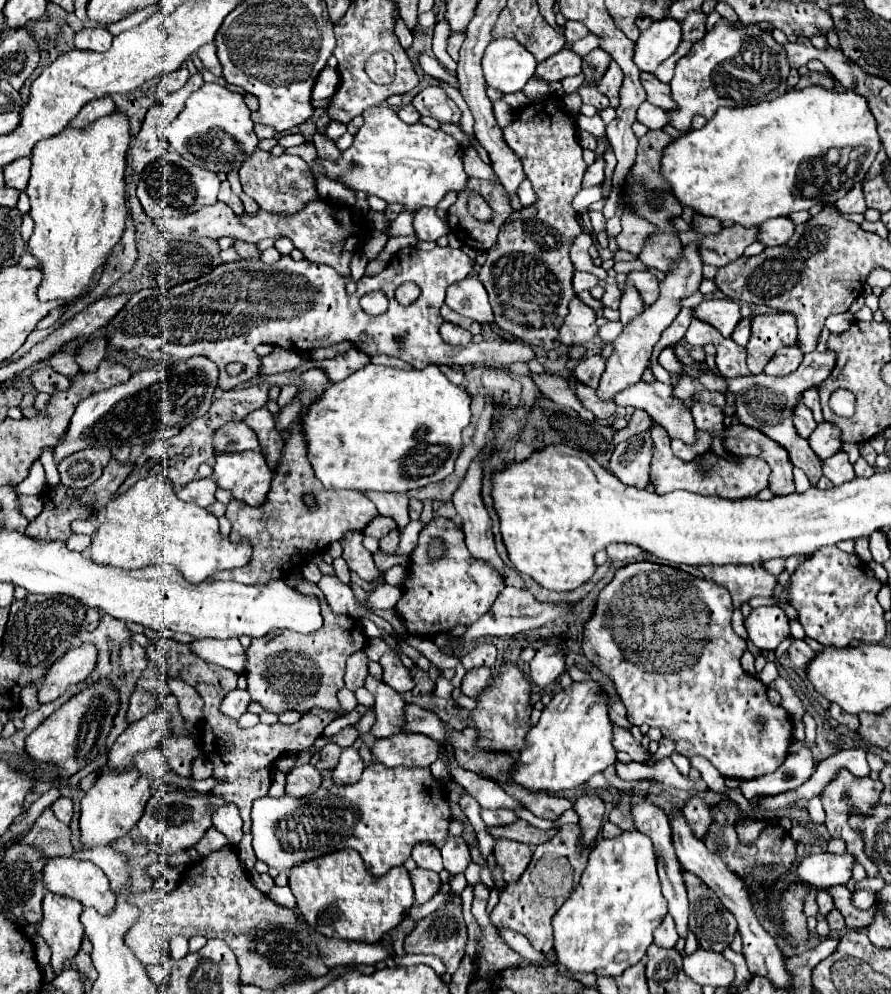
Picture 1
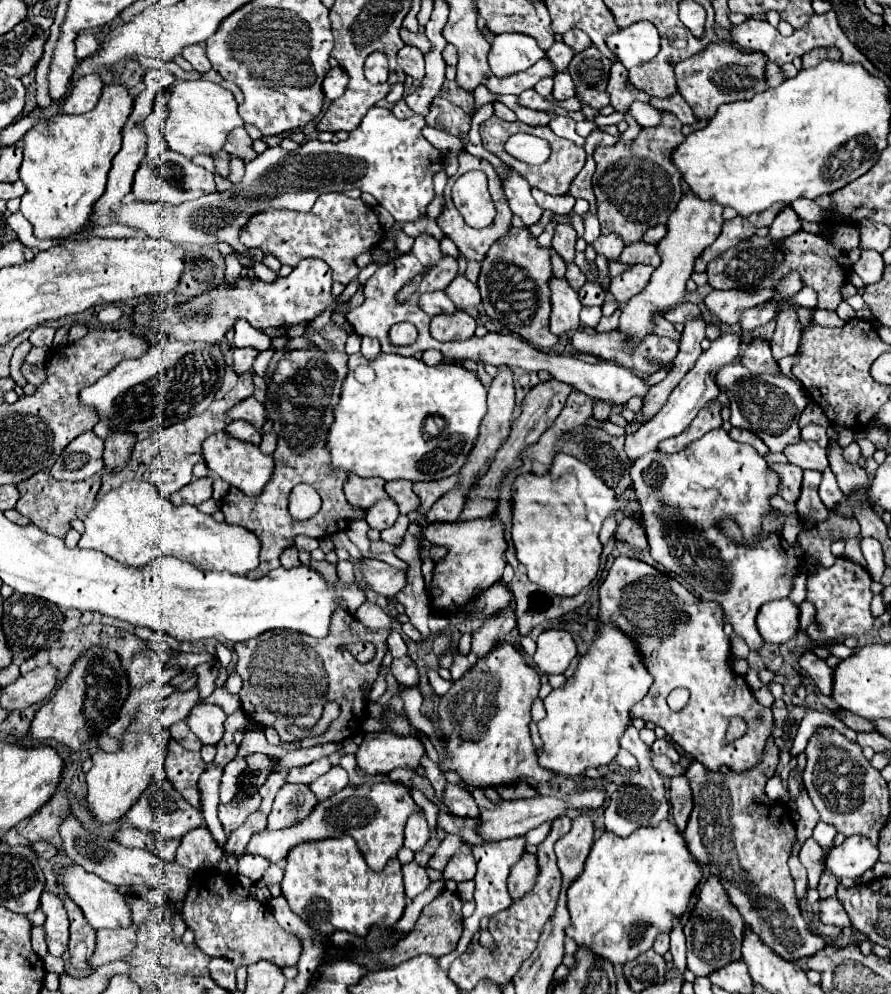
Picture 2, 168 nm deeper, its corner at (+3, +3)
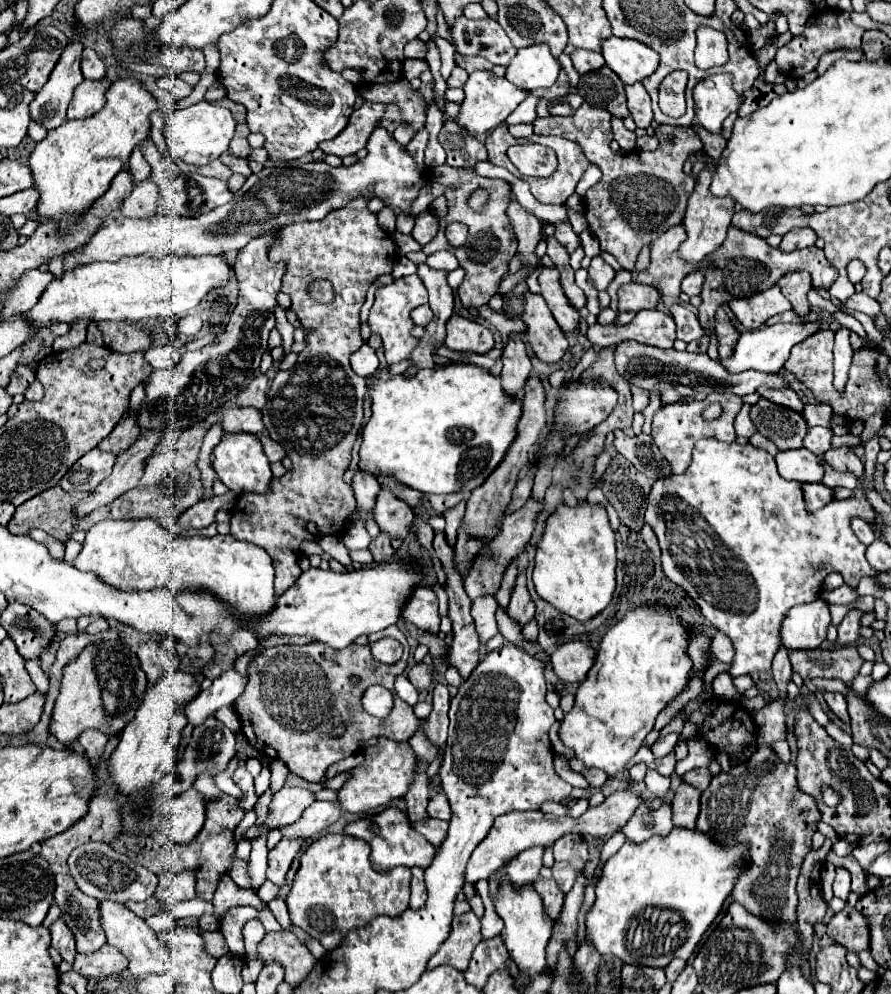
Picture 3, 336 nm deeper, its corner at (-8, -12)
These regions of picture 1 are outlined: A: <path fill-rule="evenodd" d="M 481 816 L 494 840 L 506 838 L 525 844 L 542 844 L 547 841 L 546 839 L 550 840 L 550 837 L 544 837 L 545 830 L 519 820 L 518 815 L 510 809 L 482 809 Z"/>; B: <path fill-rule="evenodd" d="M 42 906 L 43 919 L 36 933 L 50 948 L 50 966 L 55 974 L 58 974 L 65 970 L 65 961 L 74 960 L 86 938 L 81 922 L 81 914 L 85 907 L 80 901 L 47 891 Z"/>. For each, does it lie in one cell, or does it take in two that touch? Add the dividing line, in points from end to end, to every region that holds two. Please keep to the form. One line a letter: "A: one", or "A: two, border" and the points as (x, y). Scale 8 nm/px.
A: two, border (519, 820), (507, 825), (489, 828)
B: one

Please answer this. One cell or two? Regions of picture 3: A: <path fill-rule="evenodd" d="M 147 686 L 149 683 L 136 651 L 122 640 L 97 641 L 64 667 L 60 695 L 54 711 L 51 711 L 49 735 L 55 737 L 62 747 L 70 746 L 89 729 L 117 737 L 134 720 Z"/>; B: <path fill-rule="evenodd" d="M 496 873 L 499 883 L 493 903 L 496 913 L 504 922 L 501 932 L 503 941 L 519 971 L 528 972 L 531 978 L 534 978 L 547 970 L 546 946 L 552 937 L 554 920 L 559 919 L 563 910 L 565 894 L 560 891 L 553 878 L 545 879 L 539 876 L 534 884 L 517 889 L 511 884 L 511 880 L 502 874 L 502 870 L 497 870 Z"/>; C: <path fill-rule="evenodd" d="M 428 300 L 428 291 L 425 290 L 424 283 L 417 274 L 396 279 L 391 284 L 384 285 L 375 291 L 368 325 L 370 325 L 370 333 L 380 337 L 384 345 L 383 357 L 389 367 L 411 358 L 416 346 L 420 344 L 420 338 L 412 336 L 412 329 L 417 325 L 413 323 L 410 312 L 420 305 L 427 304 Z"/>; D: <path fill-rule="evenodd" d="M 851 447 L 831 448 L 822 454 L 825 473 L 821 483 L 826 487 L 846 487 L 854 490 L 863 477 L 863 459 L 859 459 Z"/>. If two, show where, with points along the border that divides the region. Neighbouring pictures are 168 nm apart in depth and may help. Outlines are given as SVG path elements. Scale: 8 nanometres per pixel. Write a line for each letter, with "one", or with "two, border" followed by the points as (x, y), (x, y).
A: one
B: two, border (532, 884), (531, 886), (541, 899), (543, 910), (553, 920)
C: one
D: two, border (825, 464), (830, 465), (836, 470), (849, 470), (858, 480)

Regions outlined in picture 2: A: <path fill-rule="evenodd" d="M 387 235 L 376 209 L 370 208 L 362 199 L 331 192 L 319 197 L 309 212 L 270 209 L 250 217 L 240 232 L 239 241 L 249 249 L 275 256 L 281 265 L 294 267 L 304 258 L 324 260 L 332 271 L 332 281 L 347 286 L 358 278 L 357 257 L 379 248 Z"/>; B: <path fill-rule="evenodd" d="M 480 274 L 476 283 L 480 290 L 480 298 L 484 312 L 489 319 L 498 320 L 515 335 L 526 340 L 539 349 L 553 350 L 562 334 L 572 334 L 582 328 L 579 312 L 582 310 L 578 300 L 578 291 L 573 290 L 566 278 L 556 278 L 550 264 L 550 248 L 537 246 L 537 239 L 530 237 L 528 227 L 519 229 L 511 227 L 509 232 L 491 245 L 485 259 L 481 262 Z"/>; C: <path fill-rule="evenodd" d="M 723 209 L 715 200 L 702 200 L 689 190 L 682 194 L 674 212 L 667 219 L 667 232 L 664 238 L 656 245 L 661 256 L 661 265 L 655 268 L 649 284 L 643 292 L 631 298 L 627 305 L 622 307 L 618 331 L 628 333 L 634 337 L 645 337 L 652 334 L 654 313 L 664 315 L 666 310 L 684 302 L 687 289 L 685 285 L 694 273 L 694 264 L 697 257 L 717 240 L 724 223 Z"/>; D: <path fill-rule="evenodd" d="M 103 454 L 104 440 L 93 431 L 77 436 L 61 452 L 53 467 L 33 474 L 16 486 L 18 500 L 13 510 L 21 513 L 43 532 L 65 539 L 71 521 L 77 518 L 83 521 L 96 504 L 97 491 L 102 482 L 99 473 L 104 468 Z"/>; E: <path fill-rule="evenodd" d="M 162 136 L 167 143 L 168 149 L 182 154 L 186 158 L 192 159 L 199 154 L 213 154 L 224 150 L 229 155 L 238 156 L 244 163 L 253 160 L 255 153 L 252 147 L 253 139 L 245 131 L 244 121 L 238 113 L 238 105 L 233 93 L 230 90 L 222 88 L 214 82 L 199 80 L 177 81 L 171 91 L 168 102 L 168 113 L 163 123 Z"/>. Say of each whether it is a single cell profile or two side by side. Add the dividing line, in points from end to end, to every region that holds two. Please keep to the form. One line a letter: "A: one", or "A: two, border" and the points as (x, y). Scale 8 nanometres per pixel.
A: one
B: two, border (553, 275), (546, 282), (549, 291), (549, 329), (558, 336)
C: one
D: two, border (49, 469), (49, 473), (56, 479), (69, 481), (82, 479), (98, 473)
E: two, border (243, 125), (239, 124), (226, 136), (222, 148)

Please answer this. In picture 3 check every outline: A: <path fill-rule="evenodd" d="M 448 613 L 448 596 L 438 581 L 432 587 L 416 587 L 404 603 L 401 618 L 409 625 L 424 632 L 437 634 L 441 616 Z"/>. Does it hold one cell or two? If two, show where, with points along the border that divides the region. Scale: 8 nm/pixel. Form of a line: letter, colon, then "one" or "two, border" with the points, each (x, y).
A: two, border (431, 588), (438, 601), (438, 612), (441, 615)

